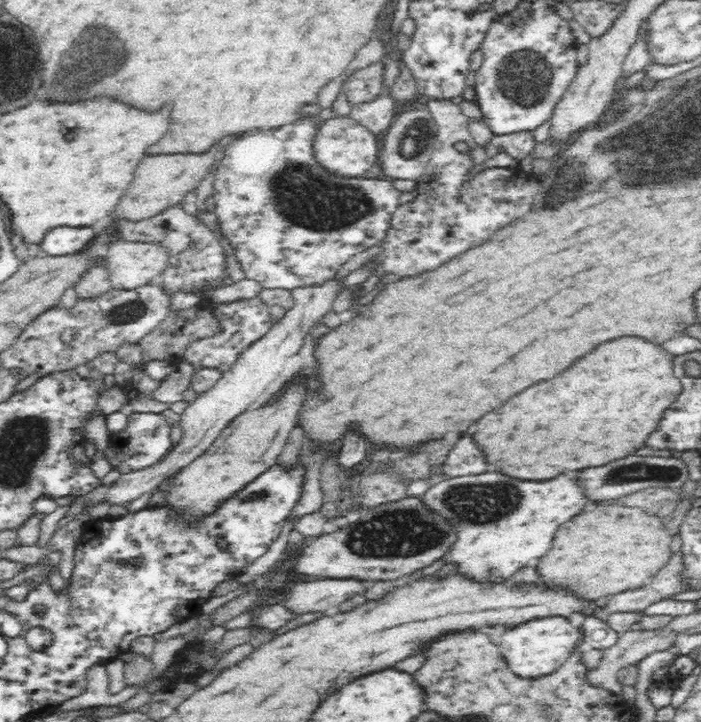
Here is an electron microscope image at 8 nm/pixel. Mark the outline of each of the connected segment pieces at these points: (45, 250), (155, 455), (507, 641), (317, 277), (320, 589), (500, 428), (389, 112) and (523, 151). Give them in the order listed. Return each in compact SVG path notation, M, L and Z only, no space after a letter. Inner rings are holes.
M54 228L44 234L40 242L40 254L43 256L56 256L76 252L82 242L90 240L94 232L90 228Z
M142 412L131 414L128 427L111 435L109 446L106 448L105 453L112 468L118 469L123 473L129 473L164 459L174 447L170 430L168 420L160 413Z
M562 616L552 618L538 618L530 620L526 624L518 624L512 630L504 630L496 636L492 636L492 642L500 648L502 656L506 658L506 664L514 674L526 679L538 679L552 675L557 668L566 662L566 658L572 654L576 642L581 639L581 630L572 626Z
M318 117L299 119L293 124L273 128L264 132L264 130L254 130L244 134L240 140L234 140L226 150L223 152L222 160L219 160L215 172L214 180L214 202L216 204L215 213L220 223L220 232L228 238L231 246L234 249L235 256L237 256L243 270L245 271L245 278L258 282L263 289L286 289L294 291L302 286L314 286L328 280L328 277L336 274L342 264L348 262L351 256L358 252L362 252L373 245L384 241L389 230L393 226L394 212L400 206L400 194L392 181L380 177L362 178L358 180L344 180L343 178L336 178L324 172L322 168L315 163L312 156L312 139L314 138L316 130L321 126L322 121Z
M356 577L318 579L318 582L302 582L290 590L286 597L286 607L296 613L320 612L330 606L338 606L354 596L366 594L370 590L368 580Z
M622 336L618 340L604 342L596 346L590 354L578 358L568 370L564 370L556 378L542 380L526 388L498 410L486 414L480 420L476 438L486 448L492 448L492 462L496 466L502 468L504 460L504 470L510 476L524 480L552 480L562 470L576 472L626 458L634 450L642 448L642 444L658 430L666 410L670 410L678 396L684 392L682 381L674 374L674 362L675 357L662 346L654 346L652 342L638 336Z
M385 92L374 102L358 104L358 106L352 107L349 116L380 141L392 126L398 112L399 109Z
M518 132L516 135L496 136L492 138L492 143L485 146L482 151L485 153L486 158L492 158L498 153L498 146L504 148L504 153L511 158L514 166L518 166L522 160L528 158L528 154L534 148L532 132Z

